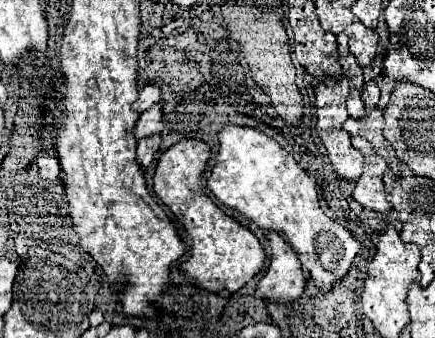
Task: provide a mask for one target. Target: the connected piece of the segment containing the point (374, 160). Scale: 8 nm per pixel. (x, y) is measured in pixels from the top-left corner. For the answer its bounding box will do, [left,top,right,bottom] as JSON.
[351,136,391,212]

